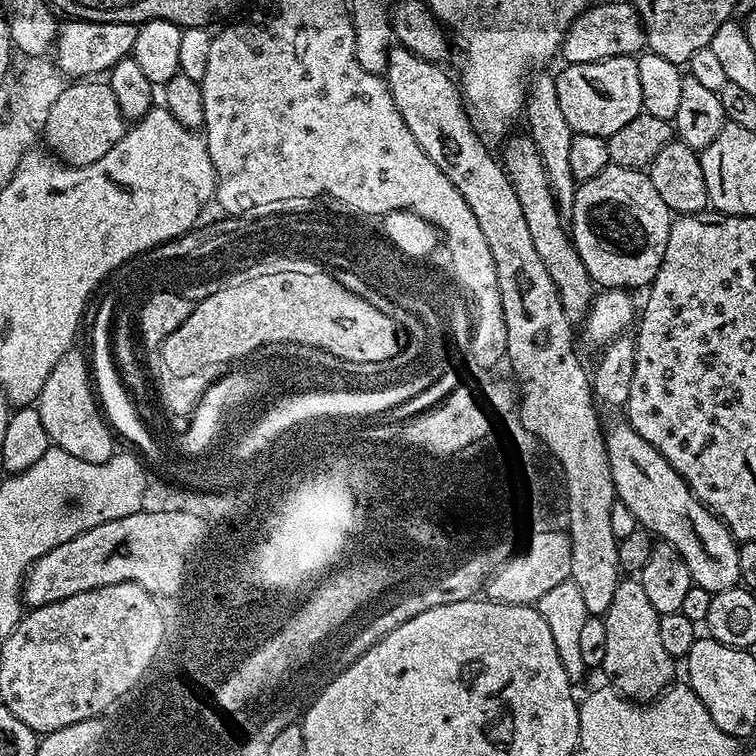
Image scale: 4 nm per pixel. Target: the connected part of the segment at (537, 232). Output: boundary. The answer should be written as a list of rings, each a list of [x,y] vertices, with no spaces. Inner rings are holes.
[[[527,134],[516,135],[509,135],[503,145],[503,147],[505,146],[504,156],[502,155],[504,173],[507,174],[508,181],[512,183],[514,194],[518,194],[518,206],[522,206],[522,218],[526,218],[530,238],[534,238],[534,250],[538,250],[538,258],[542,258],[542,262],[558,290],[558,298],[562,302],[564,313],[569,318],[583,317],[587,313],[588,305],[594,299],[593,278],[586,270],[565,225],[564,228],[560,225],[562,216],[556,207],[556,200],[552,197],[550,184],[534,142]]]

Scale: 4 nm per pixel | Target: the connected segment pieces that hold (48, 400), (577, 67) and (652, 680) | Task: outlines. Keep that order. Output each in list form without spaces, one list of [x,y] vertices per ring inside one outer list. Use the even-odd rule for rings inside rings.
[[[70,350],[60,359],[58,366],[50,370],[50,378],[46,378],[40,391],[40,417],[49,441],[55,447],[66,450],[66,454],[74,454],[74,458],[82,458],[82,462],[101,464],[114,455],[114,432],[98,403],[85,353],[83,356],[76,351]]]
[[[636,56],[606,58],[585,64],[564,64],[561,69],[560,76],[555,77],[558,102],[573,133],[607,138],[614,134],[614,130],[622,130],[630,118],[640,115],[644,103],[642,82],[638,82]]]
[[[621,579],[602,617],[606,626],[606,658],[602,672],[608,675],[607,683],[628,700],[657,699],[673,683],[677,661],[662,647],[658,634],[660,618],[660,613],[650,606],[650,598],[646,598],[639,579]]]

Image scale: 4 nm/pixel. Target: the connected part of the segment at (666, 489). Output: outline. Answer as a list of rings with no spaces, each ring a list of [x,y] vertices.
[[[627,419],[607,421],[604,449],[610,462],[616,499],[634,514],[637,525],[663,543],[674,546],[686,562],[693,585],[717,593],[741,583],[738,541],[728,527],[690,490],[690,486],[660,454],[642,439]]]

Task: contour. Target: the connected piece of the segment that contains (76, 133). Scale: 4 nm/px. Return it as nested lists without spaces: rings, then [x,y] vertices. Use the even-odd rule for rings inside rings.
[[[80,78],[69,83],[62,94],[58,94],[54,106],[50,106],[50,114],[44,123],[43,143],[48,143],[47,147],[59,159],[75,168],[98,162],[98,158],[114,147],[126,131],[126,121],[118,110],[111,83],[99,84],[98,81],[96,78]]]

